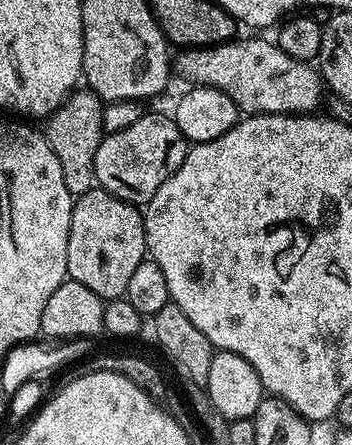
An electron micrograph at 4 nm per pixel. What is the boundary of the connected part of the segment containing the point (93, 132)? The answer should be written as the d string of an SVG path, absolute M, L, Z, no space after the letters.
M75 89L63 102L61 108L50 115L44 126L44 133L50 142L50 147L54 149L60 160L60 168L64 168L64 184L68 184L68 192L75 196L87 194L96 186L94 165L96 164L96 148L100 148L104 137L103 105L102 99L93 90Z

